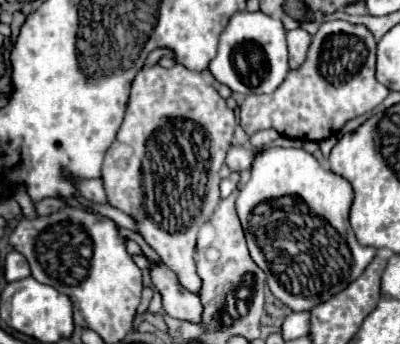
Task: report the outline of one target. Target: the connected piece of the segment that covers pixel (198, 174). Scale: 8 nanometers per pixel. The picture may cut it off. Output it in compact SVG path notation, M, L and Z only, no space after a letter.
M176 63L172 69L154 65L150 69L142 69L134 77L122 127L104 157L102 183L108 203L136 221L146 243L162 257L166 265L170 265L170 269L174 269L180 285L190 293L198 293L202 287L194 265L196 235L220 201L218 171L232 143L234 127L234 111L214 89L214 77L208 69L194 73L180 63Z

